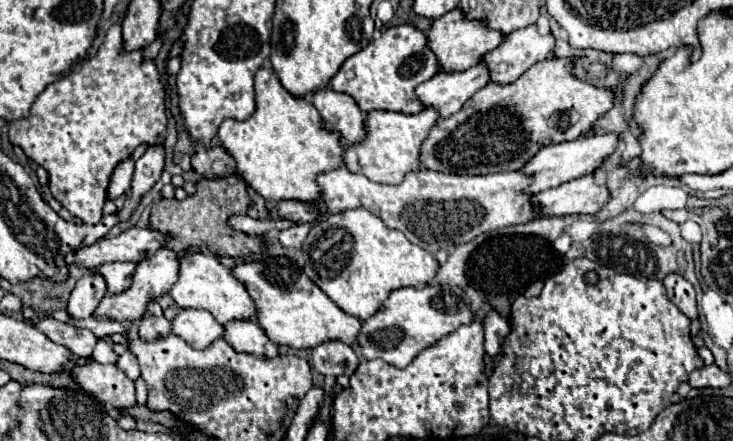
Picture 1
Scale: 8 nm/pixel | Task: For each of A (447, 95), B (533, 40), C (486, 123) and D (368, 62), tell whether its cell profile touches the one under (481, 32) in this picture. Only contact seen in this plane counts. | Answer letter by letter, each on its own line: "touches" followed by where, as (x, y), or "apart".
A: touches (459, 71)
B: touches (492, 49)
C: apart
D: touches (431, 51)

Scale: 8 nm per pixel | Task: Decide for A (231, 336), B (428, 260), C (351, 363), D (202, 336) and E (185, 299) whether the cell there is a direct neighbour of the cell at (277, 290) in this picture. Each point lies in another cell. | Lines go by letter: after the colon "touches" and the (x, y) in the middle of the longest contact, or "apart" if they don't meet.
A: touches (265, 333)
B: touches (327, 295)
C: touches (334, 339)
D: apart
E: touches (246, 290)

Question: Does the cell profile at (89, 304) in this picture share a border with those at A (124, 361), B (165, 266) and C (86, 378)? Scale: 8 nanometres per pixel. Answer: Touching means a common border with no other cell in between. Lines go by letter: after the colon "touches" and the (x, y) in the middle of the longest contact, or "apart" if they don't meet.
A: apart
B: touches (99, 304)
C: apart

